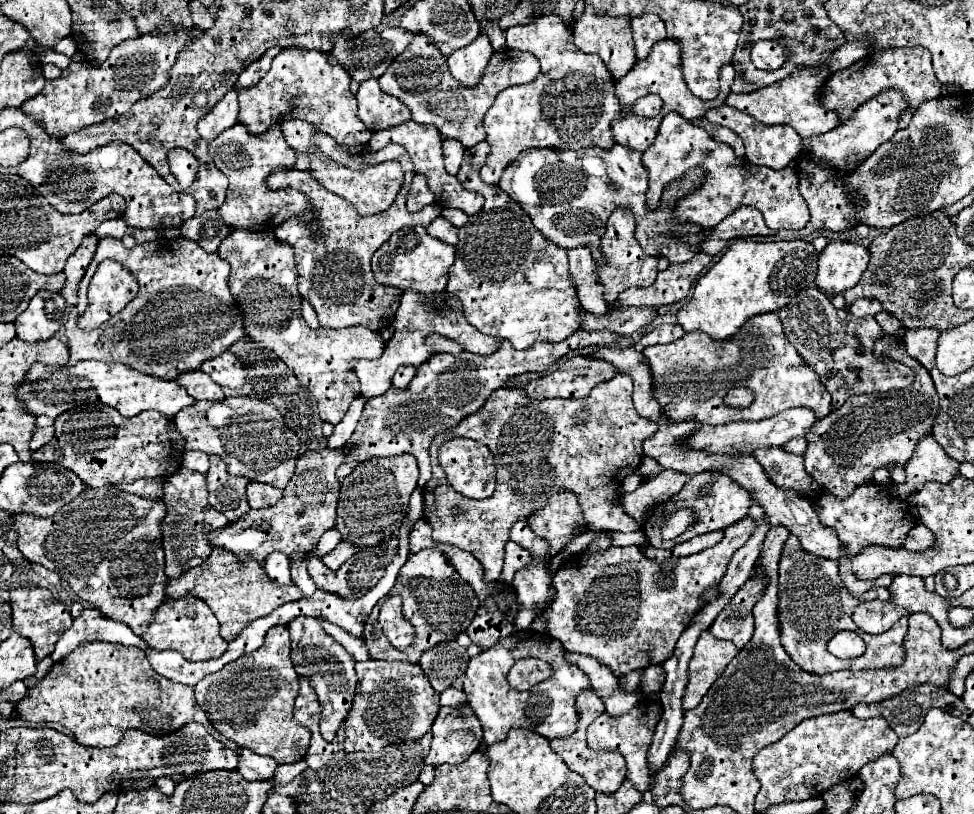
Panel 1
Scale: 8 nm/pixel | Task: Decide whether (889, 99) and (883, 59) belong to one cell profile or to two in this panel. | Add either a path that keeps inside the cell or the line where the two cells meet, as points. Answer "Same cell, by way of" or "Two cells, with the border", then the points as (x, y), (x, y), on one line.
Two cells, with the border (841, 121), (848, 121), (861, 105), (885, 90), (899, 89), (902, 91)

